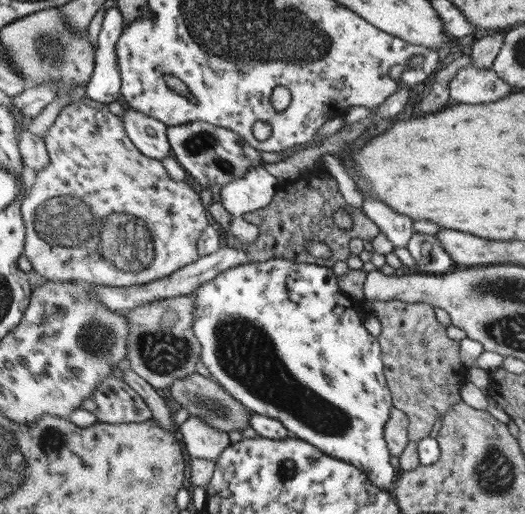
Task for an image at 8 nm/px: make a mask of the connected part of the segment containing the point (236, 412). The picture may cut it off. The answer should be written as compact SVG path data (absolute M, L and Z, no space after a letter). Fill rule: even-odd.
M194 372L185 378L175 379L172 385L173 399L181 408L186 408L190 416L198 416L207 424L226 433L232 430L242 431L250 425L250 411L219 383Z

